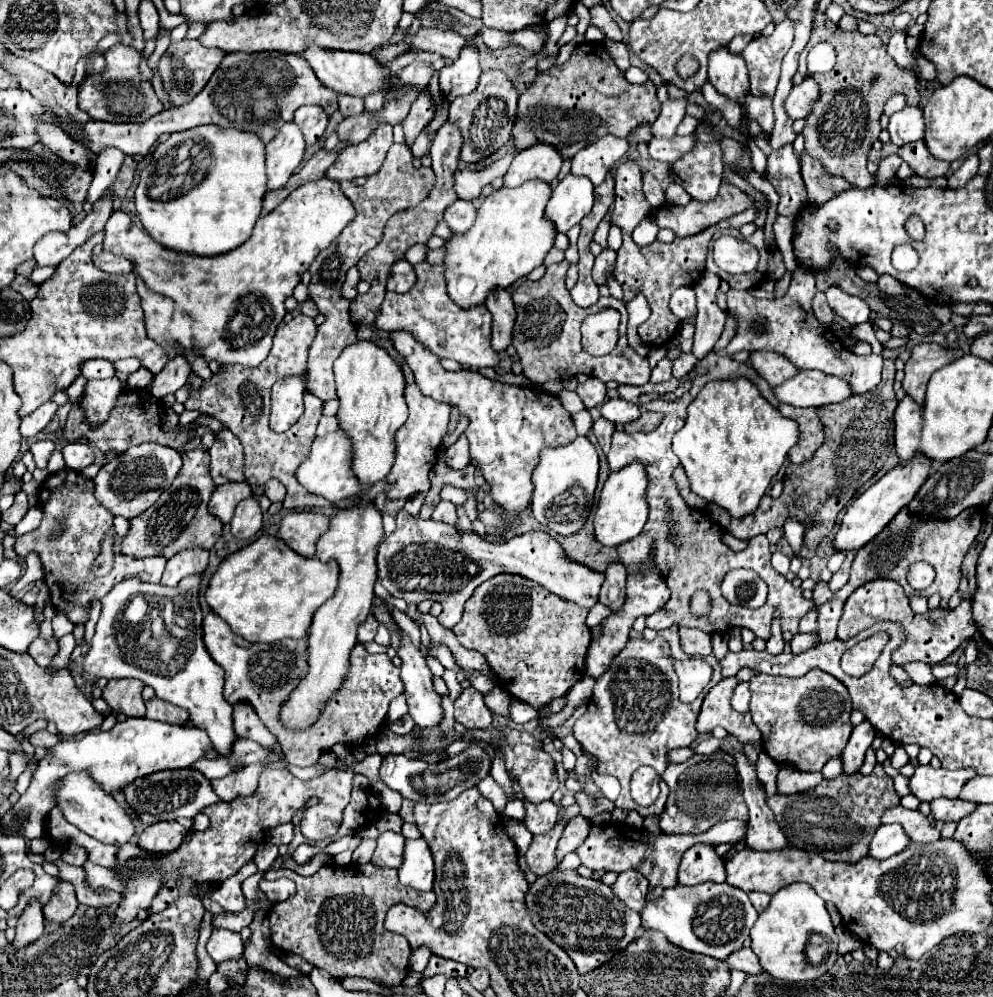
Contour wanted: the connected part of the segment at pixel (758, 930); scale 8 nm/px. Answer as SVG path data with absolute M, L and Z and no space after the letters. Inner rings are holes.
M792 883L784 889L780 889L776 895L772 895L772 901L770 901L768 909L764 913L760 913L758 921L750 929L750 937L752 937L752 951L760 957L760 965L764 967L764 971L770 973L772 977L778 977L778 979L784 979L784 981L810 981L810 979L816 979L822 973L826 973L838 959L838 955L836 955L838 937L836 937L834 925L830 921L830 915L826 911L826 903L824 903L822 897L816 895L816 891L808 883ZM810 943L822 945L822 961L810 961L808 959L806 947Z

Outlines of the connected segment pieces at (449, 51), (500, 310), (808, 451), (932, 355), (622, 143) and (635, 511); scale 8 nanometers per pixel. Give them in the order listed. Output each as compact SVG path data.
M396 27L396 35L402 37L402 41L406 41L410 45L412 51L434 51L440 53L442 57L450 57L450 59L458 59L460 49L466 45L466 39L460 37L454 31L442 31L442 29L426 29L420 27L414 35L410 35L408 31L402 33L400 27Z
M494 289L488 295L486 307L492 313L492 349L496 353L502 353L512 343L512 327L516 319L510 291Z
M782 403L778 409L784 417L792 417L800 425L800 441L790 451L788 459L796 465L810 461L814 457L816 449L824 443L824 425L818 417L818 409L814 409L814 407L800 409L800 407L792 407L788 403Z
M920 343L912 349L912 357L908 359L906 367L904 367L904 381L902 387L904 391L918 403L924 403L924 395L926 395L926 385L928 379L934 371L938 371L940 367L960 359L964 355L962 349L948 349L948 347L940 347L936 343Z
M604 135L600 141L594 141L572 157L572 173L584 175L594 185L600 185L608 171L628 153L628 147L628 139Z
M632 461L632 465L626 465L624 469L610 473L610 477L602 487L598 511L594 517L594 535L602 545L616 547L642 531L644 523L648 521L646 491L648 491L648 475L644 465L640 465L640 461Z

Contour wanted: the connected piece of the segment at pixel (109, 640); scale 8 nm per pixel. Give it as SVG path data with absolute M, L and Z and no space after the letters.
M204 573L184 577L178 587L156 587L154 593L160 589L160 595L166 593L176 605L176 613L192 621L194 625L194 635L180 639L174 657L166 663L158 657L156 651L150 647L140 647L136 641L136 629L124 619L124 609L128 601L134 595L142 593L142 585L146 585L140 579L124 579L120 581L106 597L102 597L102 615L96 623L96 633L92 637L90 649L84 655L84 665L82 665L82 679L88 683L96 683L98 679L120 679L120 677L136 677L150 685L156 691L156 697L182 707L188 711L190 721L196 723L200 729L206 729L212 743L220 751L222 757L230 757L232 753L232 743L234 743L234 727L232 727L232 705L224 701L222 697L222 685L224 685L224 671L220 665L216 665L210 657L210 653L204 647L202 641L202 609L198 603L200 595L200 585L204 581Z

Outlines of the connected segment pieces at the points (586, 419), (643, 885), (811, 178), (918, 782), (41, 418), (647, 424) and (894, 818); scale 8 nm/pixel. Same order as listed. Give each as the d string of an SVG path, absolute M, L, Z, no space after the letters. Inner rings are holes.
M583 409L576 414L572 414L571 417L574 421L578 436L585 436L593 425L593 420L588 410Z
M624 871L618 875L616 883L612 885L614 893L634 911L640 913L644 909L646 893L648 893L648 879L636 871Z
M800 155L801 175L804 177L809 204L822 205L848 187L848 183L842 177L830 175L820 161L812 159L810 155ZM831 181L842 181L840 185L832 185Z
M918 765L910 777L910 789L920 801L934 801L938 797L958 797L964 781L976 775L974 769L932 769L930 765Z
M46 401L34 413L30 413L28 417L24 417L22 423L20 423L22 437L34 437L34 435L38 435L54 419L56 411L58 411L58 405L54 401Z
M644 411L644 413L640 415L640 419L636 419L636 421L628 423L628 425L624 425L624 431L626 431L626 433L638 433L638 431L648 433L648 431L654 431L654 429L660 425L662 419L664 419L662 413Z
M888 809L888 813L884 813L882 817L882 823L900 823L904 831L910 835L910 839L920 845L928 845L940 839L938 827L934 827L934 823L930 823L930 819L920 809Z

